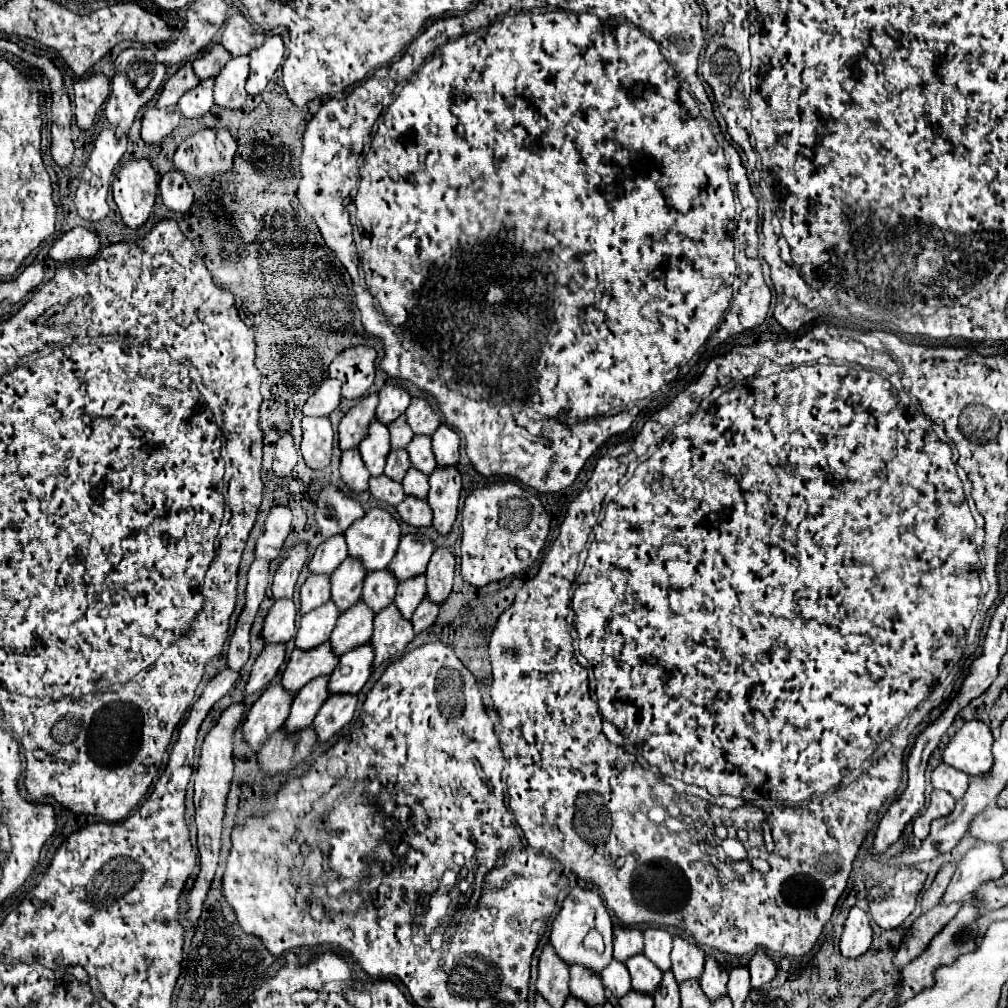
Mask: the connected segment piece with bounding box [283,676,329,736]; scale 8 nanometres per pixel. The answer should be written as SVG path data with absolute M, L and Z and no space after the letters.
M329 676L315 678L299 690L299 694L295 696L295 700L291 704L289 718L283 724L285 726L283 730L287 736L295 736L313 724L317 710L327 700L327 680L329 680Z

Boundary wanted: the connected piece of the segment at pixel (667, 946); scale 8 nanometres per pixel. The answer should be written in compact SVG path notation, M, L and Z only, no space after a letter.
M647 928L643 932L645 938L645 950L643 954L661 970L661 972L669 972L671 970L671 936L669 932L661 930L661 928Z

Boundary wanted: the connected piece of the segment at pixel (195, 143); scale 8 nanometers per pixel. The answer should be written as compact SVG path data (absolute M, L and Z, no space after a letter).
M199 130L185 138L175 156L175 170L185 176L205 178L231 172L237 142L227 130Z

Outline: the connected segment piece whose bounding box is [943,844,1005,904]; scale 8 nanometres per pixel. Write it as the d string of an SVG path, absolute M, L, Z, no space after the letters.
M977 844L959 862L951 878L943 902L963 902L967 900L979 884L999 878L1005 874L1003 858L999 856L1001 844Z

